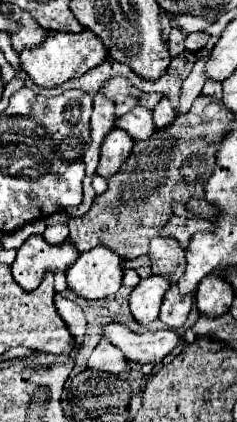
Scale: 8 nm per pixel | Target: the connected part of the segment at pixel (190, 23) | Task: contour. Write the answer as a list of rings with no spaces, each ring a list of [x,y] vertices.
[[[176,17],[176,23],[182,31],[188,31],[188,33],[204,31],[210,25],[208,19],[198,19],[198,17]]]

